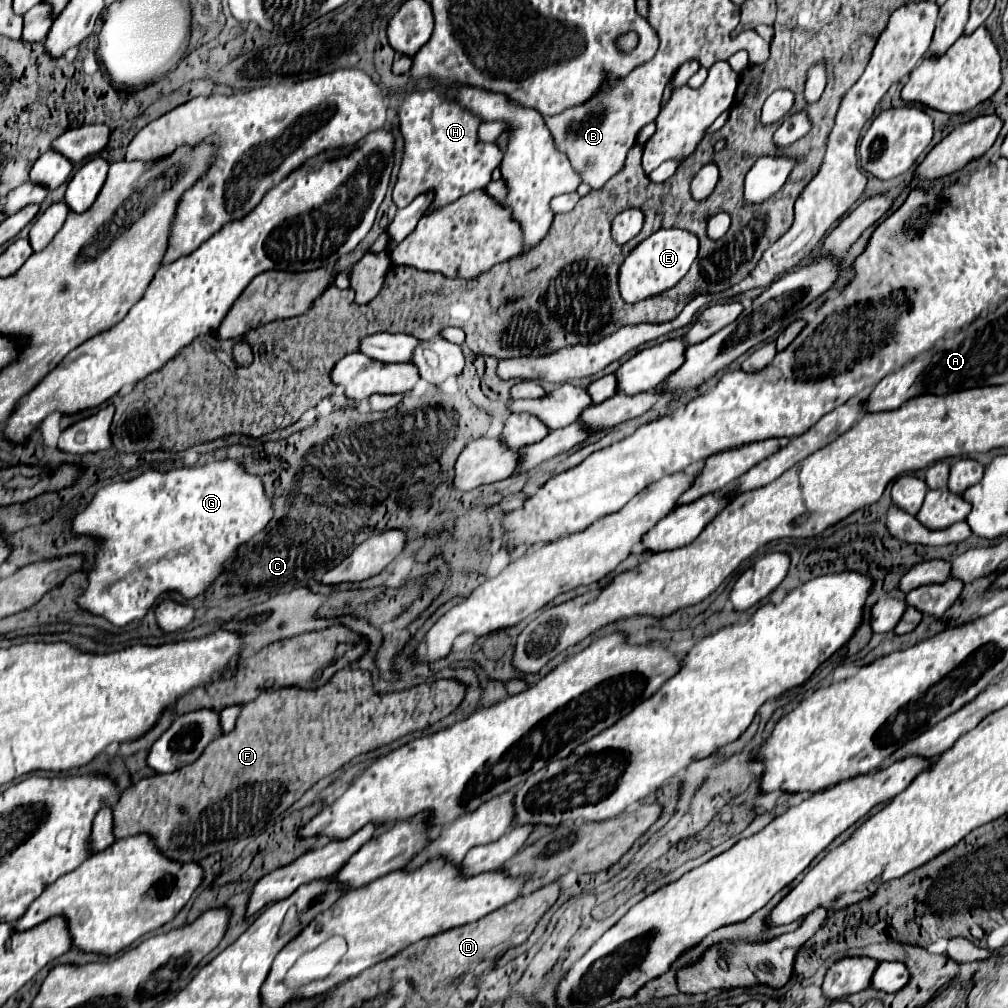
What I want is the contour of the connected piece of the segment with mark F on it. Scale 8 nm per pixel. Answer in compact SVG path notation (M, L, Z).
M344 669L316 689L296 689L288 685L284 689L272 689L272 693L262 693L252 703L244 705L234 731L220 737L220 741L212 741L192 765L170 775L146 777L124 789L114 807L114 835L120 839L136 833L150 833L170 859L202 861L212 853L230 849L246 837L262 833L276 817L298 801L306 789L338 771L354 757L388 745L412 731L426 729L450 715L466 697L466 689L468 687L458 679L438 679L406 691L378 693L372 685L370 671Z

